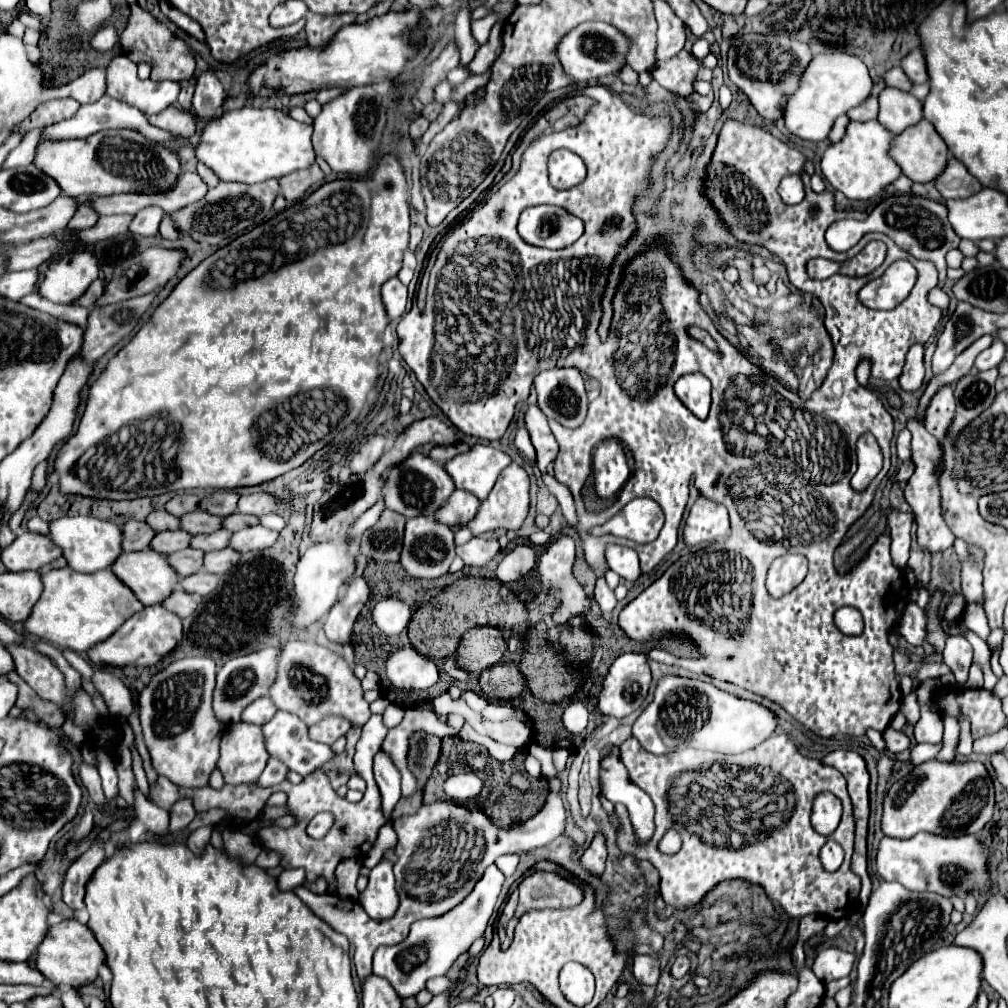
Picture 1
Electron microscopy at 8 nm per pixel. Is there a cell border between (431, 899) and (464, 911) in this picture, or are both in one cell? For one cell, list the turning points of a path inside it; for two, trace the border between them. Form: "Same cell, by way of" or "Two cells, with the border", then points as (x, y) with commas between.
Two cells, with the border (415, 922), (423, 918), (432, 918), (446, 914), (452, 907), (457, 906), (460, 901), (463, 901), (463, 898), (466, 898), (475, 886)

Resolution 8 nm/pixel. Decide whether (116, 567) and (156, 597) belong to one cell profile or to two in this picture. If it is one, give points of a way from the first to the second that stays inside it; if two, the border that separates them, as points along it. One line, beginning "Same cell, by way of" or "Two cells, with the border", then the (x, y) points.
Same cell, by way of (152, 592)

